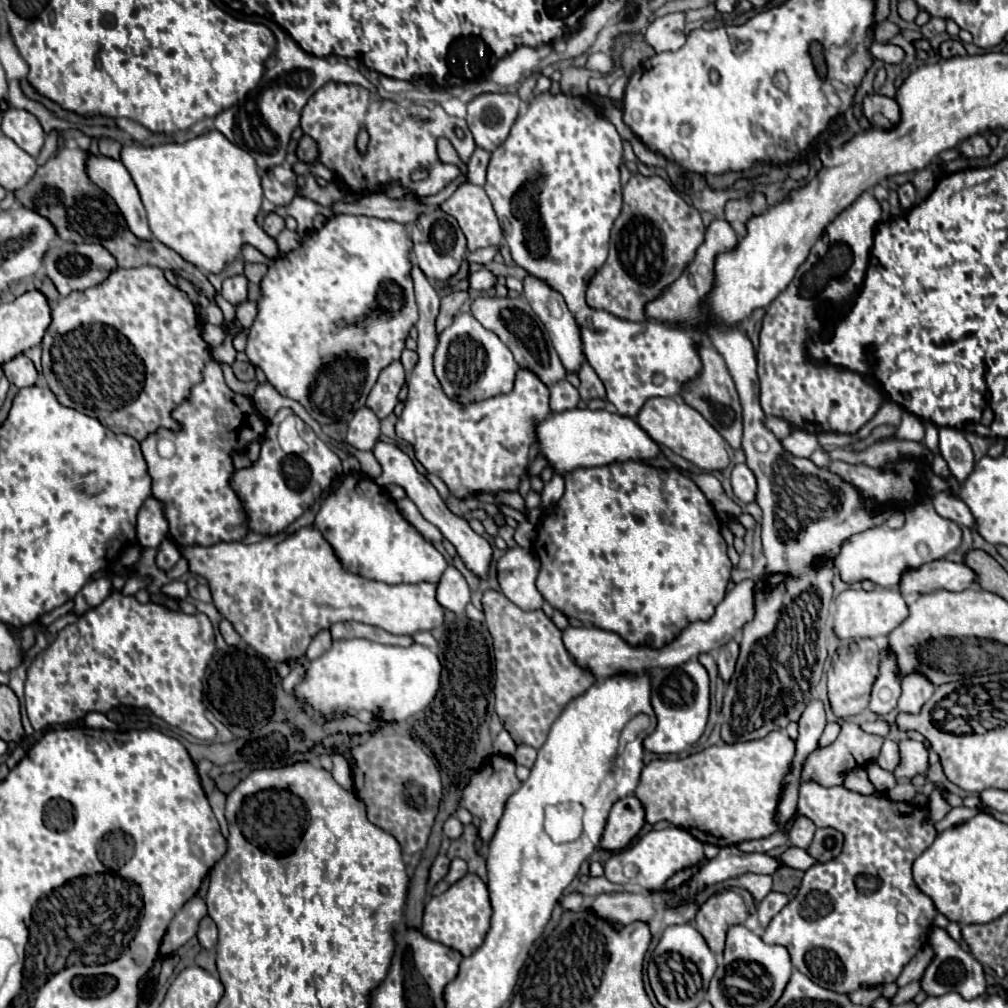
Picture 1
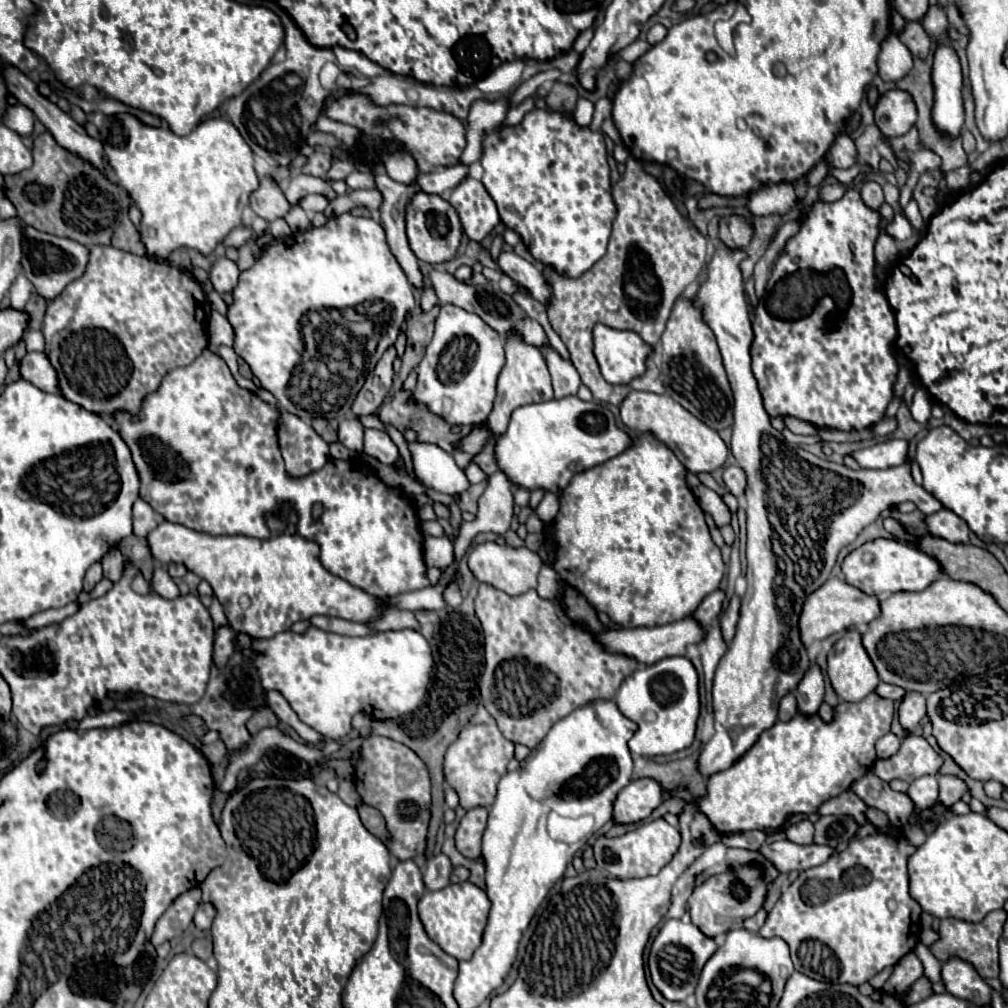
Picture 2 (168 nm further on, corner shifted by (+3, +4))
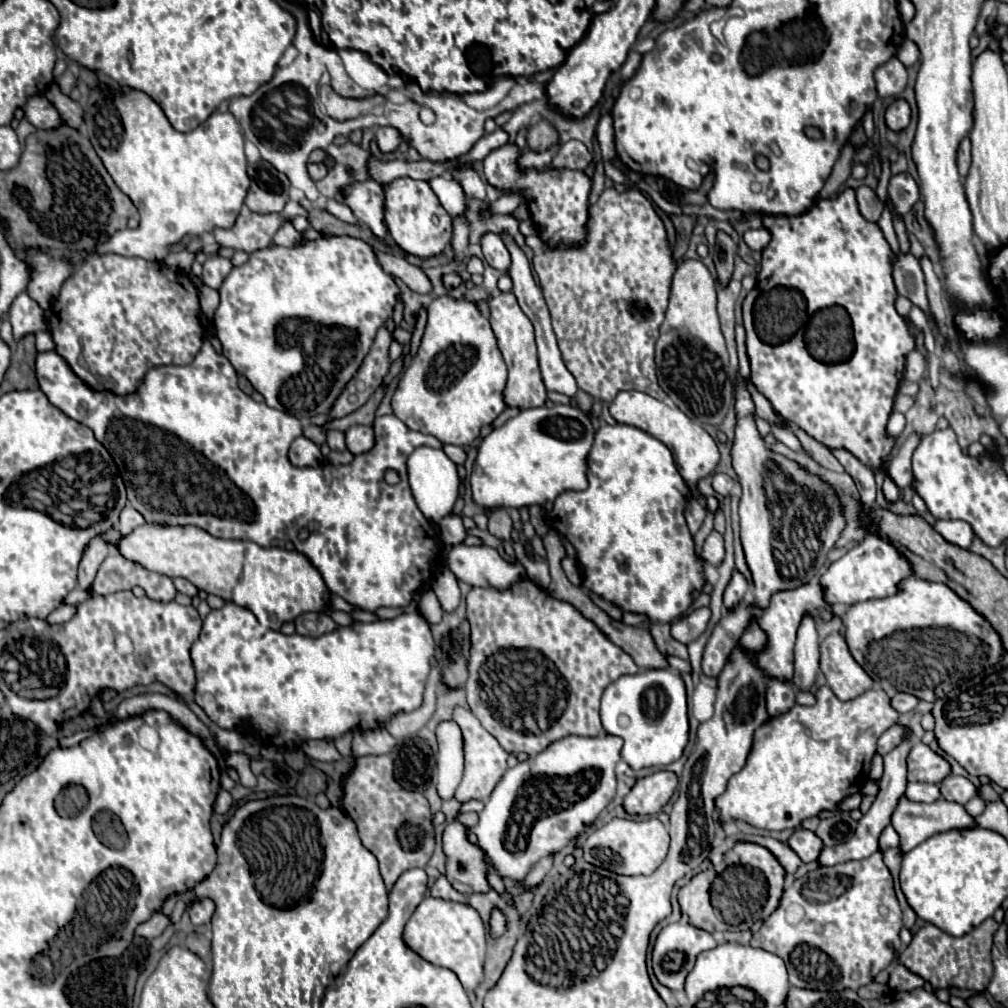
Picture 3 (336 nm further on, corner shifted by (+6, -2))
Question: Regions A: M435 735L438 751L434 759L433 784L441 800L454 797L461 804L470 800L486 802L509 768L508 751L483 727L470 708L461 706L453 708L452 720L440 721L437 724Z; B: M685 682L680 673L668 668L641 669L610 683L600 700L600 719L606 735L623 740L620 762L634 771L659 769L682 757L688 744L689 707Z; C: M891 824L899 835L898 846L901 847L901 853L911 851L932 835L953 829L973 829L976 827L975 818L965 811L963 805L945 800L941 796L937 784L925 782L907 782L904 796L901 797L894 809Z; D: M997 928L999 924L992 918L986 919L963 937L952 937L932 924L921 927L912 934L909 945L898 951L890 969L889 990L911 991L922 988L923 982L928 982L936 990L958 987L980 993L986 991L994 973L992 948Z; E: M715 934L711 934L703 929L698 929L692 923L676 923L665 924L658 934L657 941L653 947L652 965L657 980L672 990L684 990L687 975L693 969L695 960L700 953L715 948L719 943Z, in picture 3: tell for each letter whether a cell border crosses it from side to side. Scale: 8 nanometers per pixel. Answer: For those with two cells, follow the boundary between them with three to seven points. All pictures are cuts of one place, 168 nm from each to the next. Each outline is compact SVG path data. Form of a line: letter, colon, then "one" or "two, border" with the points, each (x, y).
A: two, border (451, 720), (460, 728), (464, 752), (462, 777), (454, 790), (454, 796)
B: one
C: two, border (904, 796), (910, 800), (922, 802), (933, 802), (941, 796)
D: two, border (895, 962), (903, 964), (923, 981)
E: one

